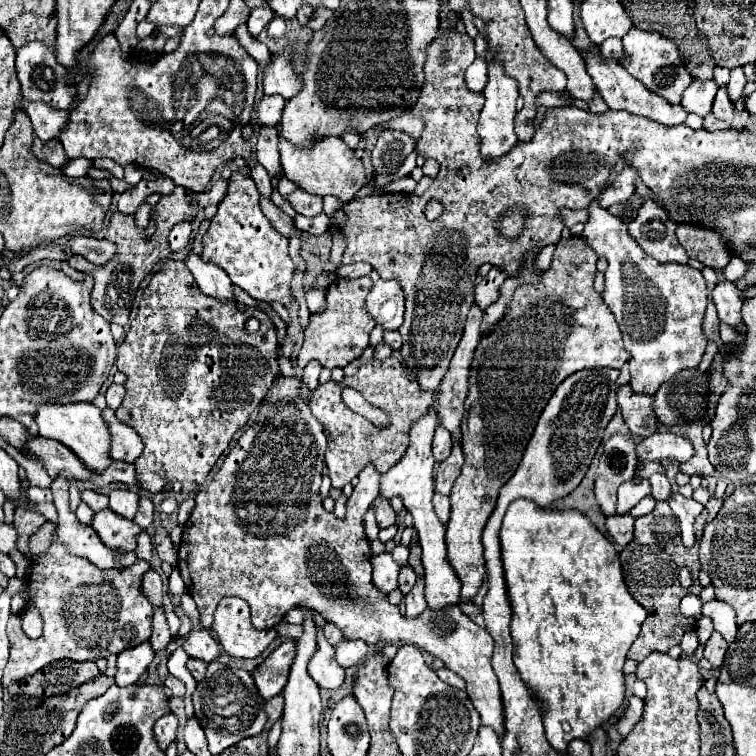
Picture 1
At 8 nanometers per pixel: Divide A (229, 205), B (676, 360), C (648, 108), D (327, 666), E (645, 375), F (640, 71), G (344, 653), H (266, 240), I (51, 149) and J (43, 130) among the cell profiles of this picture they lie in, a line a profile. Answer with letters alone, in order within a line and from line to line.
A H
B E
C
D
F
G
I
J

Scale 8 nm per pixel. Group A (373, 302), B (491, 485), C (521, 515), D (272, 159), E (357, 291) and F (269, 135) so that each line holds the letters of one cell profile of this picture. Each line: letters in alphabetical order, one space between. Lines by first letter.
A
B
C
D F
E

